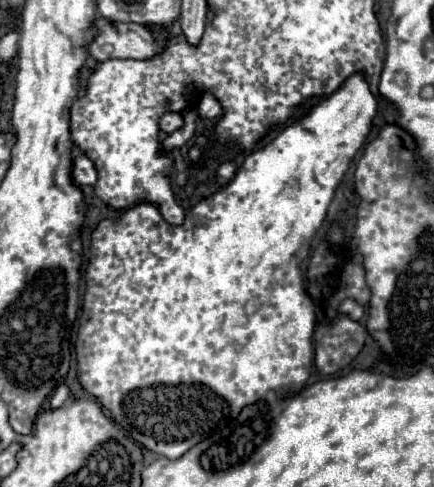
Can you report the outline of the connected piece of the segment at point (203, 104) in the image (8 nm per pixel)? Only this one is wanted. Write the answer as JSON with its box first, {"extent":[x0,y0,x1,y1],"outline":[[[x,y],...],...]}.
{"extent":[197,92,221,120],"outline":[[[205,92],[205,94],[201,96],[201,100],[199,100],[197,114],[199,114],[199,118],[203,118],[203,120],[217,118],[217,116],[221,114],[221,104],[219,104],[209,92]]]}

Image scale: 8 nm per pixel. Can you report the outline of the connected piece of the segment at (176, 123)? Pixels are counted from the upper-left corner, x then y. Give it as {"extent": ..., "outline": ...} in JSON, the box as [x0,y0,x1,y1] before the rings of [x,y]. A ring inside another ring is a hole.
{"extent":[159,112,183,134],"outline":[[[177,112],[165,114],[165,116],[159,120],[159,128],[161,128],[165,134],[171,134],[171,132],[183,128],[183,118],[181,118],[181,114],[177,114]]]}

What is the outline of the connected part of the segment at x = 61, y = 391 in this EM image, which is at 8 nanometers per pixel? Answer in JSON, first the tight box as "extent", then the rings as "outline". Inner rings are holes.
{"extent":[50,383,69,409],"outline":[[[63,383],[54,390],[50,402],[50,409],[57,409],[61,407],[67,398],[69,398],[69,388]]]}

